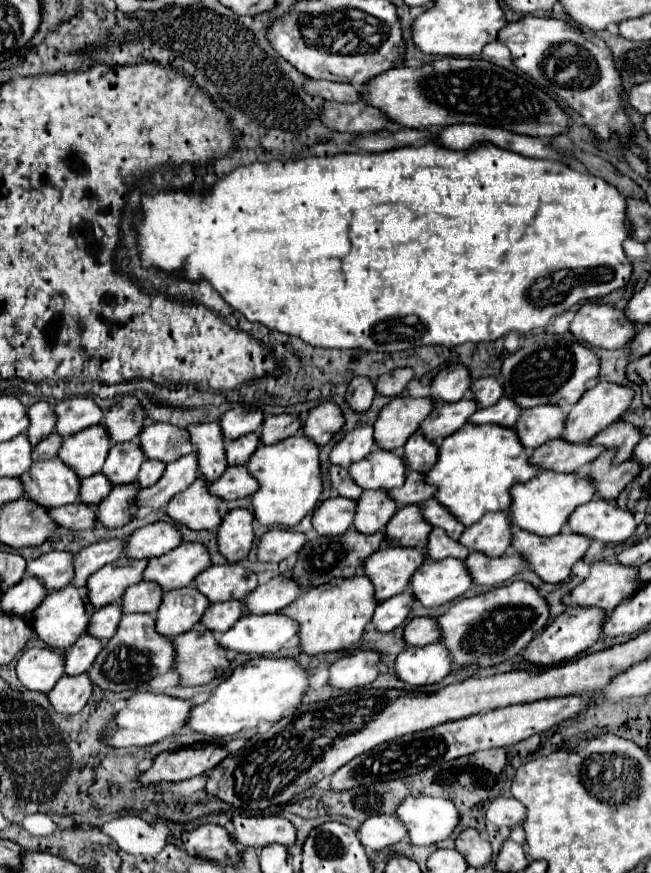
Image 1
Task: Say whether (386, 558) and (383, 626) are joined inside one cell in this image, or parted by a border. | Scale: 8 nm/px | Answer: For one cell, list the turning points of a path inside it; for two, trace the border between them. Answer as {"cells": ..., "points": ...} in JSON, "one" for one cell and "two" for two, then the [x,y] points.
{"cells":"two","points":[[377,603],[382,603],[384,602],[384,600],[392,598],[392,596],[397,596],[398,594],[401,594],[405,589],[408,588]]}

